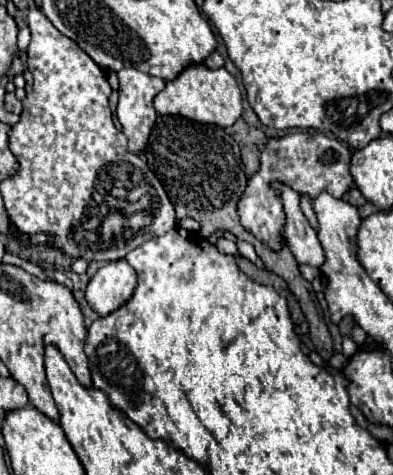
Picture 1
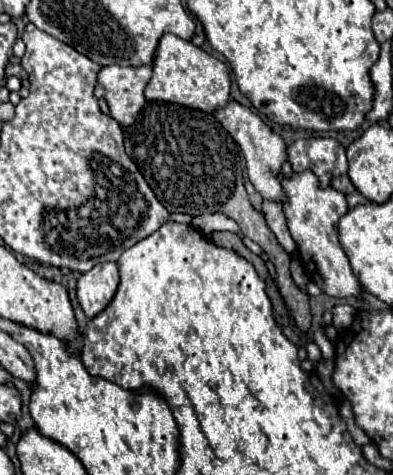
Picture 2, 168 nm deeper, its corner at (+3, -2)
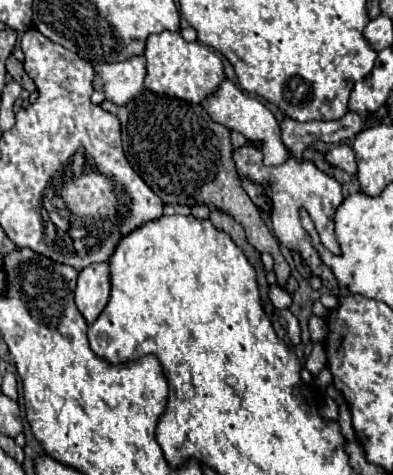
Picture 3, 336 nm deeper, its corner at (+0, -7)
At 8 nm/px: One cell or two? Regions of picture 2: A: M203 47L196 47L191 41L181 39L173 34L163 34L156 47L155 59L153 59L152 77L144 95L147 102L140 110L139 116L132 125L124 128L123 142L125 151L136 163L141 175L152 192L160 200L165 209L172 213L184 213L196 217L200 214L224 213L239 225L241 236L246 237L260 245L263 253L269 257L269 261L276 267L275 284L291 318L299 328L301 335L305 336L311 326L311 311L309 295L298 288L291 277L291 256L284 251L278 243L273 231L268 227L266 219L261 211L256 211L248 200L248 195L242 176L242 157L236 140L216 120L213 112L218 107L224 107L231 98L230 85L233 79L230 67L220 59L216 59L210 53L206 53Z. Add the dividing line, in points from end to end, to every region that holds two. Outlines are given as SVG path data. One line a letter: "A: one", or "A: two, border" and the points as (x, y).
A: two, border (147, 101), (166, 100), (212, 113)

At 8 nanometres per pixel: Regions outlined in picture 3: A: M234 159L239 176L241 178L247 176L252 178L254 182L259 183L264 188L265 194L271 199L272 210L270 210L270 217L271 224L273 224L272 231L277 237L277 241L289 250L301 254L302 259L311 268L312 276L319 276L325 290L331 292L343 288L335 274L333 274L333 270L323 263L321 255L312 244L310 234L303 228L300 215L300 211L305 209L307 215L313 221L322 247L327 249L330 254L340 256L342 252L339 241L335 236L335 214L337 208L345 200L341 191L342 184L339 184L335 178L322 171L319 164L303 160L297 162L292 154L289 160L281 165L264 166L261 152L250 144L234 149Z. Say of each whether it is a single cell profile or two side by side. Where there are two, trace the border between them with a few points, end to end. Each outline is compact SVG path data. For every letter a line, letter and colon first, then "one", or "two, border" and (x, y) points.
A: one

